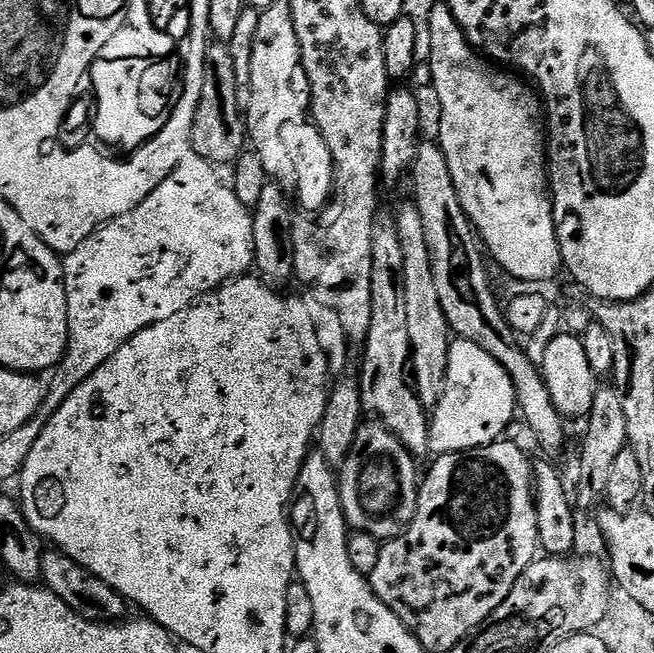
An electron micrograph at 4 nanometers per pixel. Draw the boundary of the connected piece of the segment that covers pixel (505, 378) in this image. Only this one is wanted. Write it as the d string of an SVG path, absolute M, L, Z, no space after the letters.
M453 339L449 346L449 368L445 390L440 400L456 400L460 408L460 424L509 424L518 412L516 387L503 365L482 346L469 340Z

